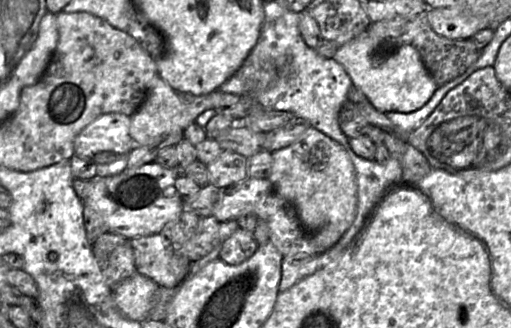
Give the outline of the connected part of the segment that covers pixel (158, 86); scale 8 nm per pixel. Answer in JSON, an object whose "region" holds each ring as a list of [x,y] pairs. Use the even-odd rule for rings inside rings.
{"region":[[[156,75],[151,82],[145,100],[131,115],[130,135],[135,146],[153,143],[157,138],[164,135],[181,133],[201,113],[210,109],[225,108],[223,107],[223,93],[219,91],[219,88],[209,94],[195,96],[192,103],[183,103],[178,92],[166,83],[160,75]]]}

